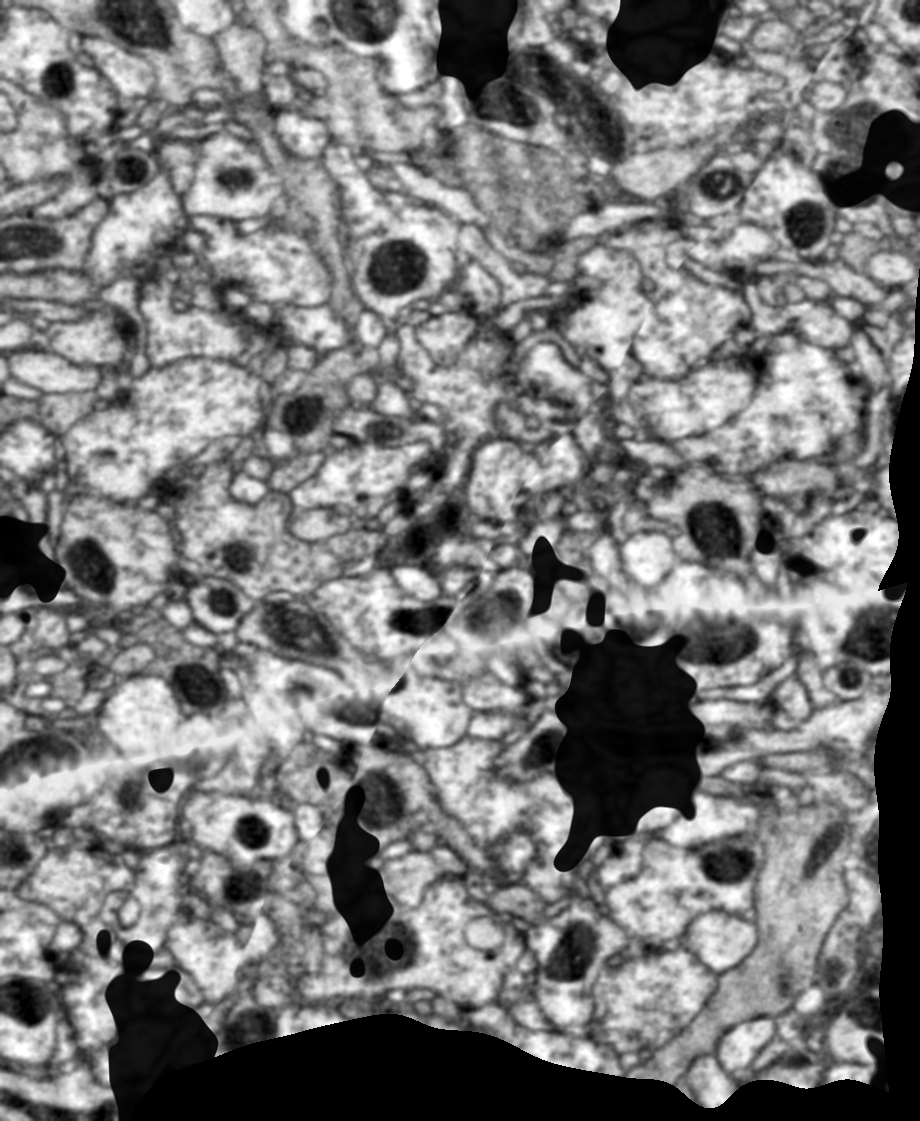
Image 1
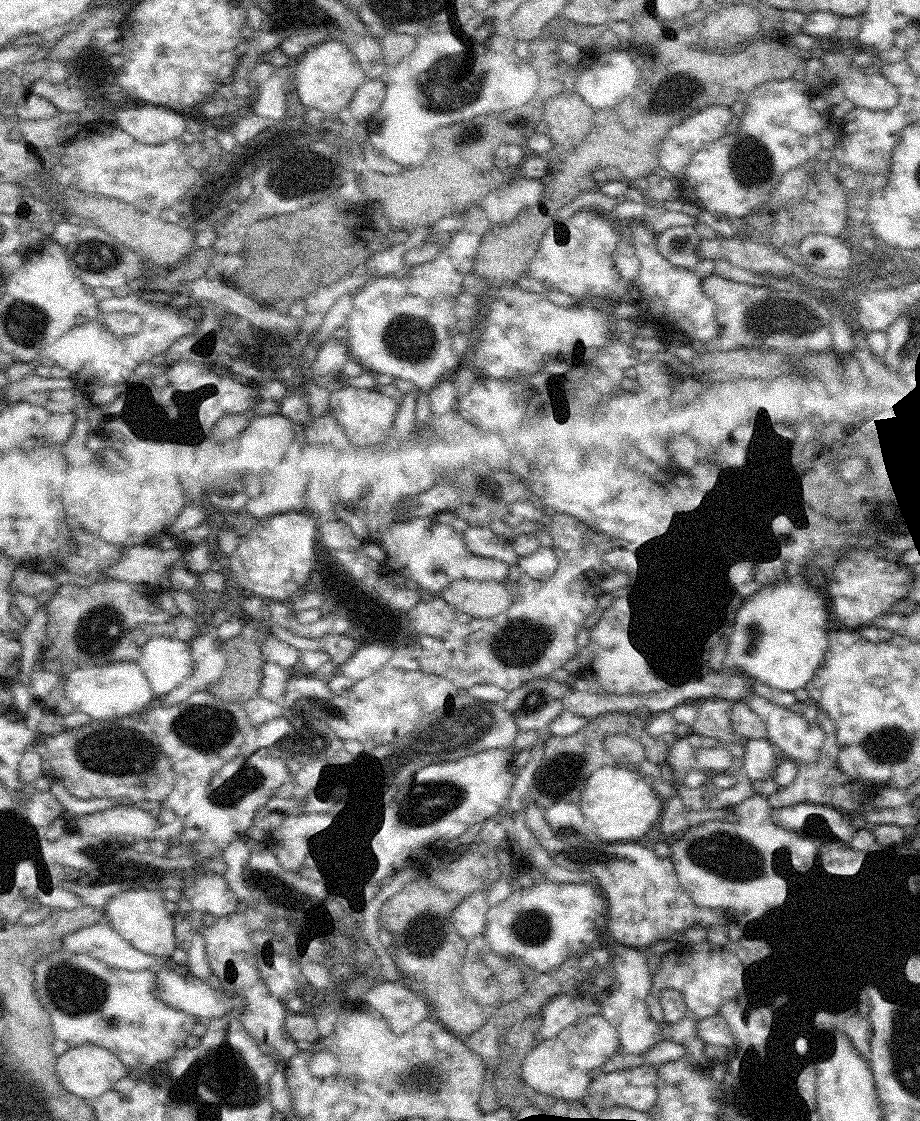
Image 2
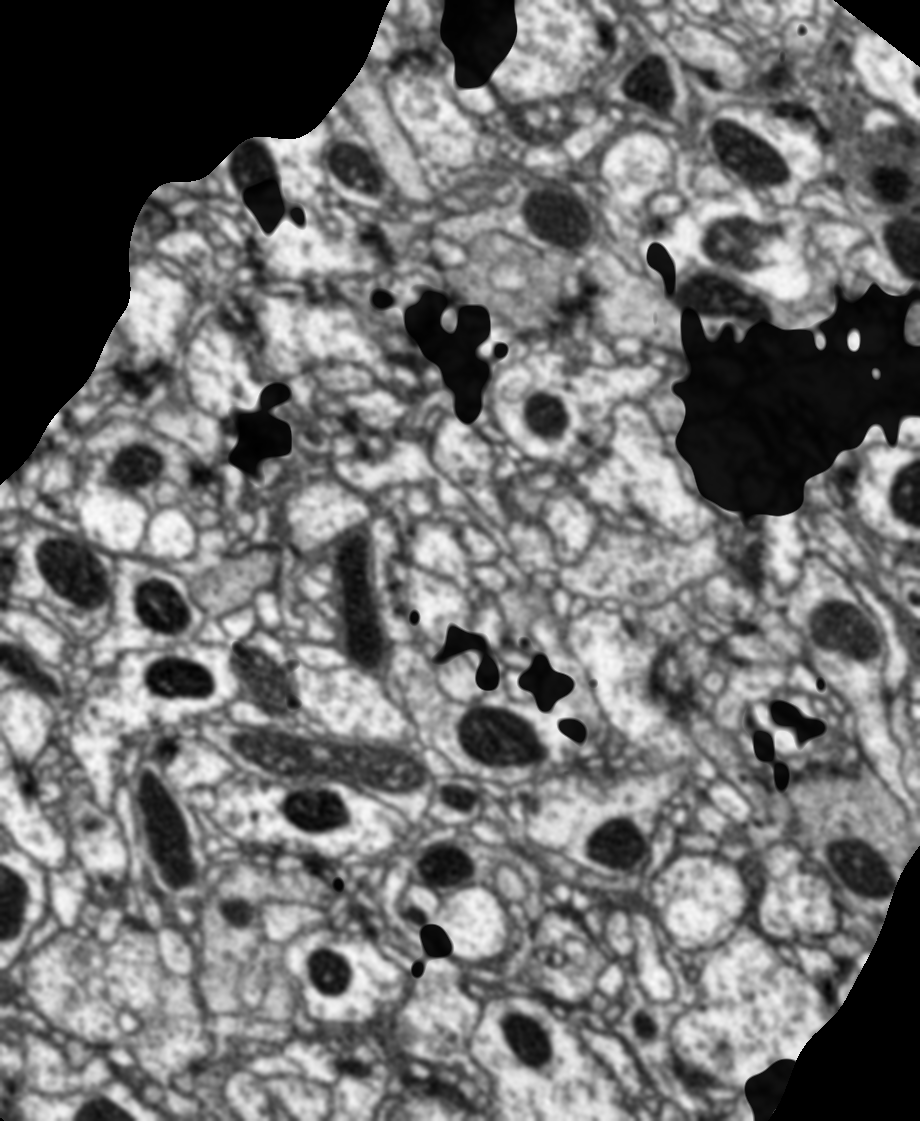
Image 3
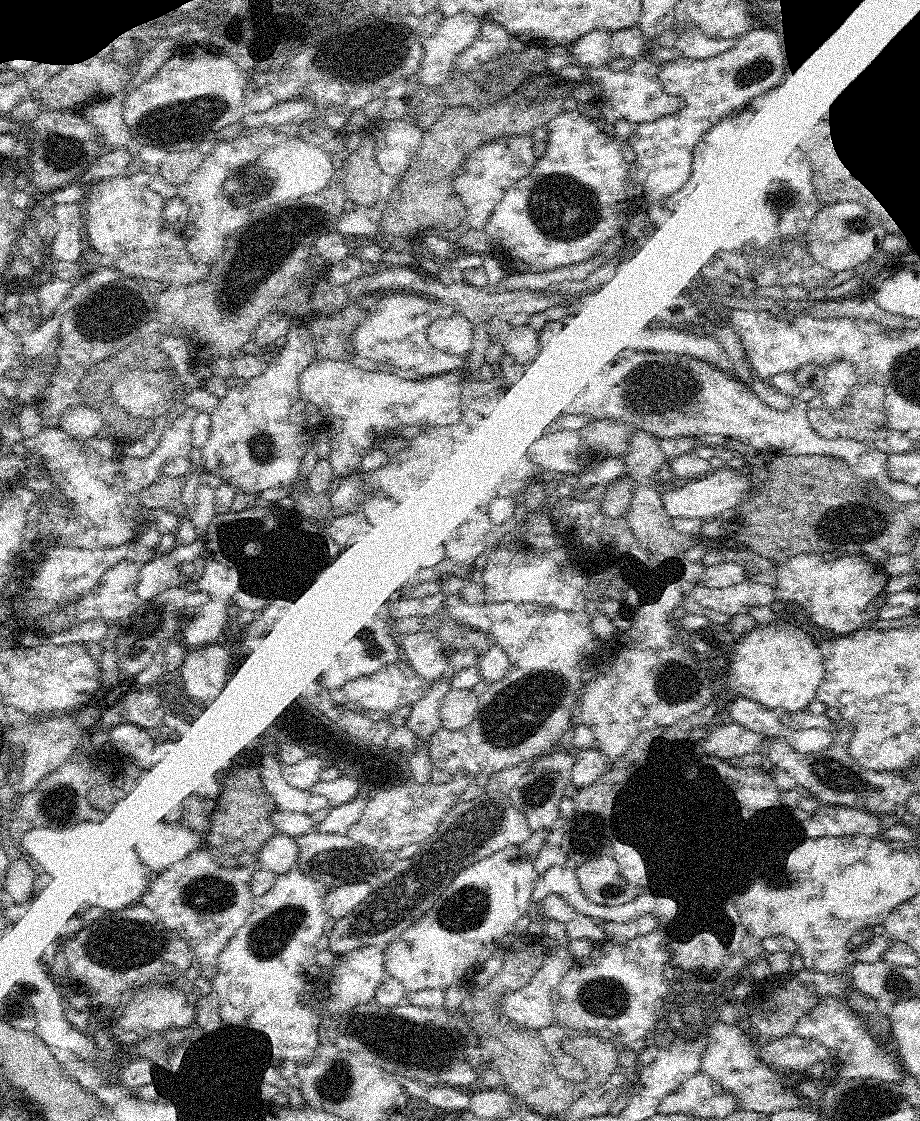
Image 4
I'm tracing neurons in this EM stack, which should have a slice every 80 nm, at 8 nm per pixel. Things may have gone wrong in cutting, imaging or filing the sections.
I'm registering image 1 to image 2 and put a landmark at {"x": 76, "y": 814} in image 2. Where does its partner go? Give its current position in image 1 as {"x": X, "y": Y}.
{"x": 759, "y": 703}

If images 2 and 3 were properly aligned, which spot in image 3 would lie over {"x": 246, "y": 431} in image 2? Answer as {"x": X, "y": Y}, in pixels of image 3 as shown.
{"x": 359, "y": 390}

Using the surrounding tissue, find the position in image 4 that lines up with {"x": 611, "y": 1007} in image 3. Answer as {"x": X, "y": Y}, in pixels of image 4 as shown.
{"x": 803, "y": 793}

